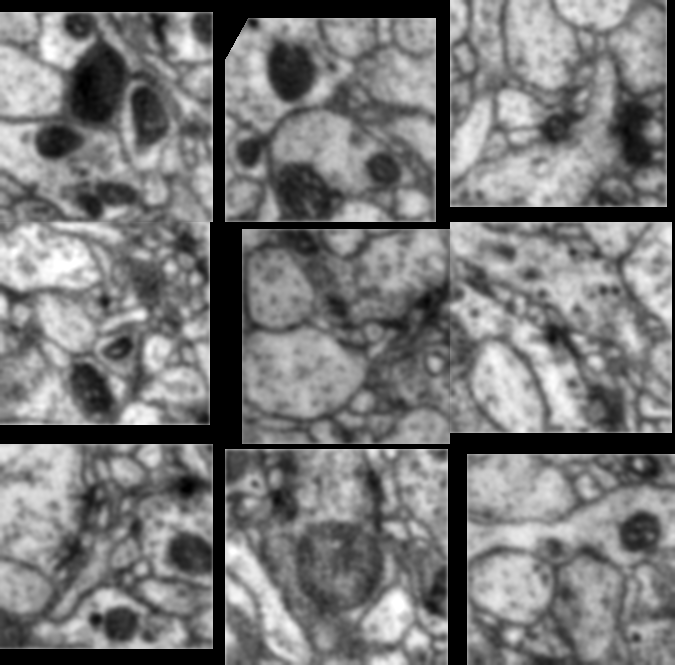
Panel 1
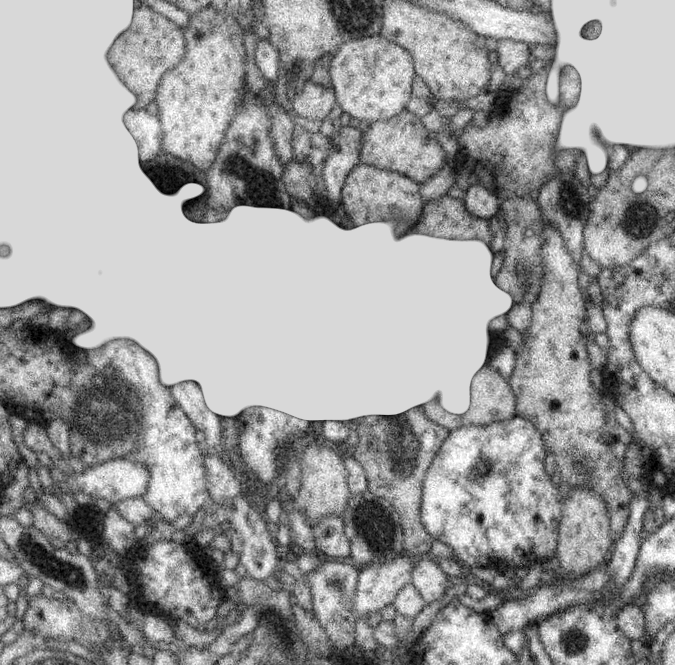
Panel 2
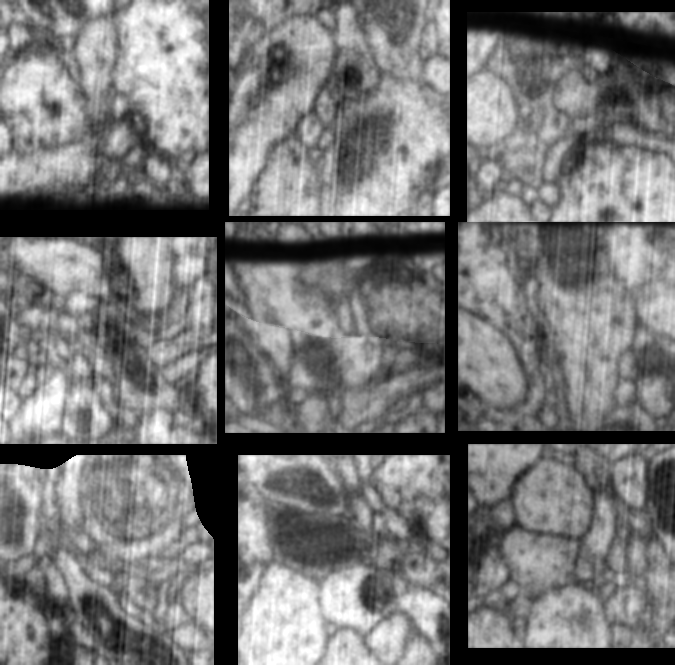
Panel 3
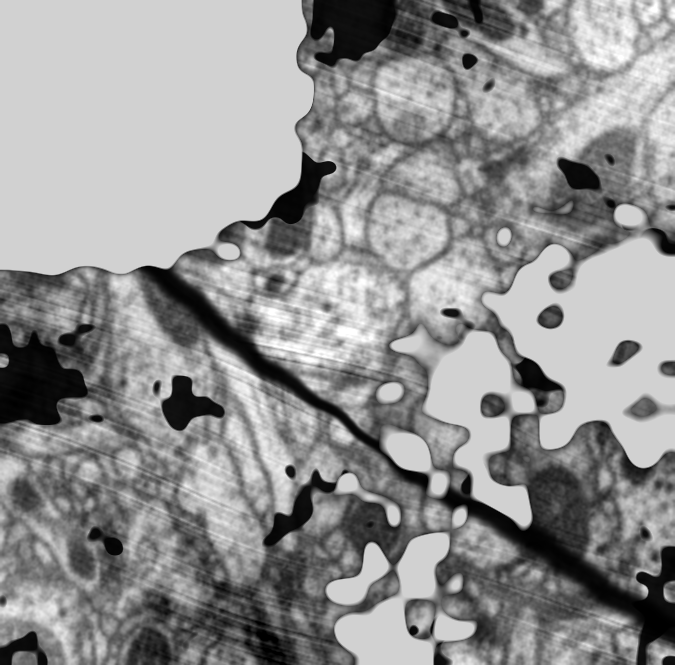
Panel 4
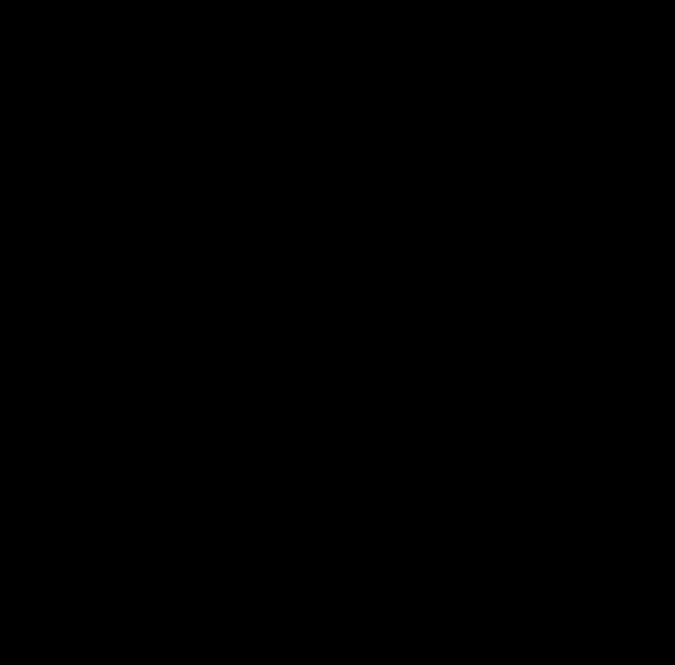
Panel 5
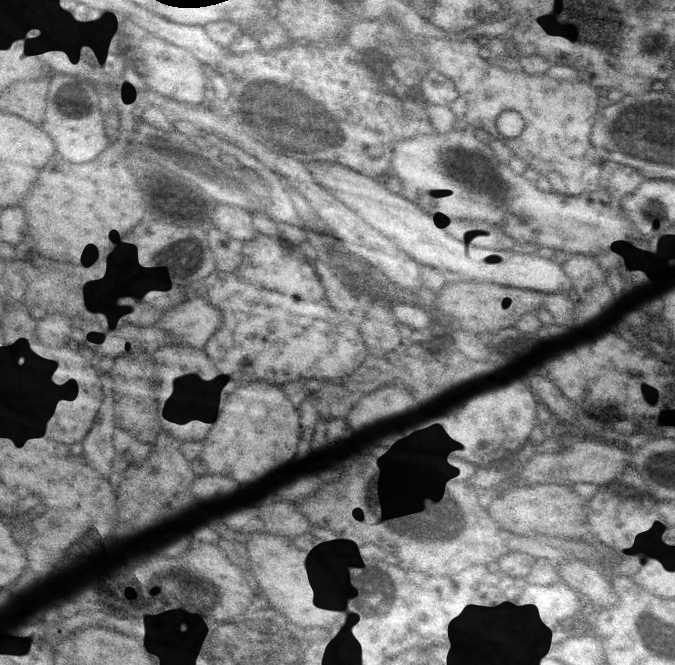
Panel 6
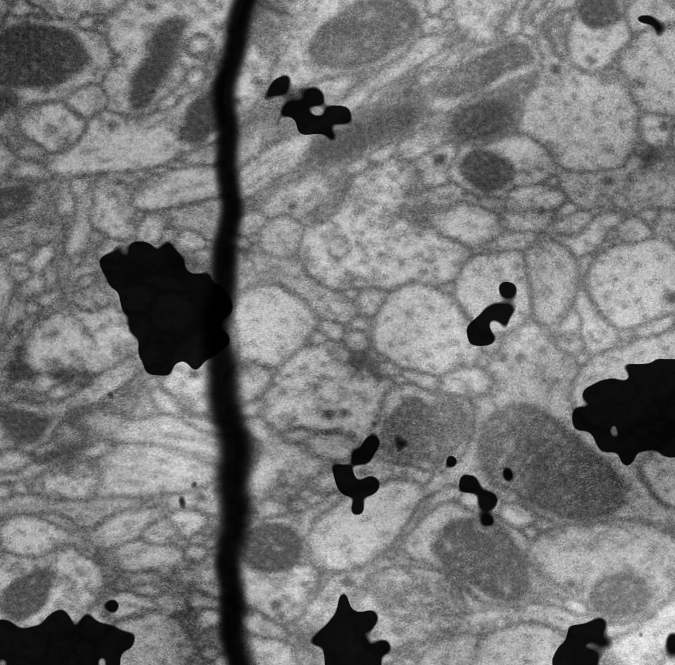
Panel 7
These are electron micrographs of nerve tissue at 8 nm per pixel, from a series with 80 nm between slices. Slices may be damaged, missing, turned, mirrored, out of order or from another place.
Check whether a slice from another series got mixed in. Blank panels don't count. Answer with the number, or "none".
none

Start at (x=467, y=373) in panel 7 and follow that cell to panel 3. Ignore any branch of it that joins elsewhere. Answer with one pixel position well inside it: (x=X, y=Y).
(x=443, y=74)

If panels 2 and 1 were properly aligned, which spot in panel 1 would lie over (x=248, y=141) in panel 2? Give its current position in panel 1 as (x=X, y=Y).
(x=21, y=150)

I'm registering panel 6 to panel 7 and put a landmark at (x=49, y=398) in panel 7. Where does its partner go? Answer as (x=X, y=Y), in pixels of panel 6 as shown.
(x=639, y=437)

